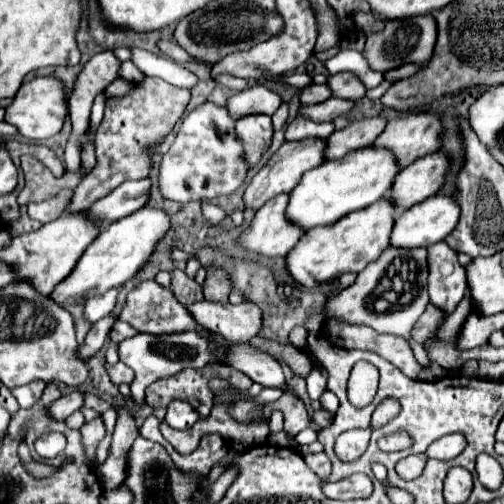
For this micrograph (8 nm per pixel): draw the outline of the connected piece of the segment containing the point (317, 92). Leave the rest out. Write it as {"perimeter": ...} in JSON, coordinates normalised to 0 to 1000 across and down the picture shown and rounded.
{"perimeter":[[[615,167],[599,179],[595,202],[603,206],[635,206],[659,190],[659,179],[651,179],[651,167]]]}

